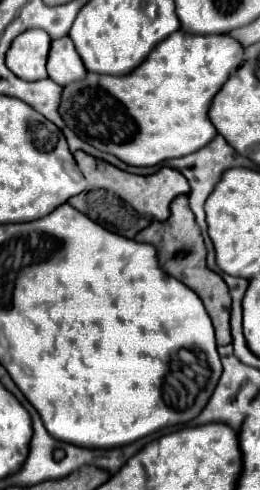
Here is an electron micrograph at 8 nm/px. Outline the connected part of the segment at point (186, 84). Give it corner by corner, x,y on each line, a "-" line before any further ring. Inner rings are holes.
175,31
129,75
113,77
87,73
83,79
65,85
59,101
59,115
77,137
103,153
115,155
127,165
151,167
165,159
183,157
187,153
195,153
195,149
201,149
217,135
207,117
207,109
211,105
211,97
215,97
215,93
223,87
229,73
239,67
241,55
243,47
237,41
231,41
229,35
189,35
185,31

